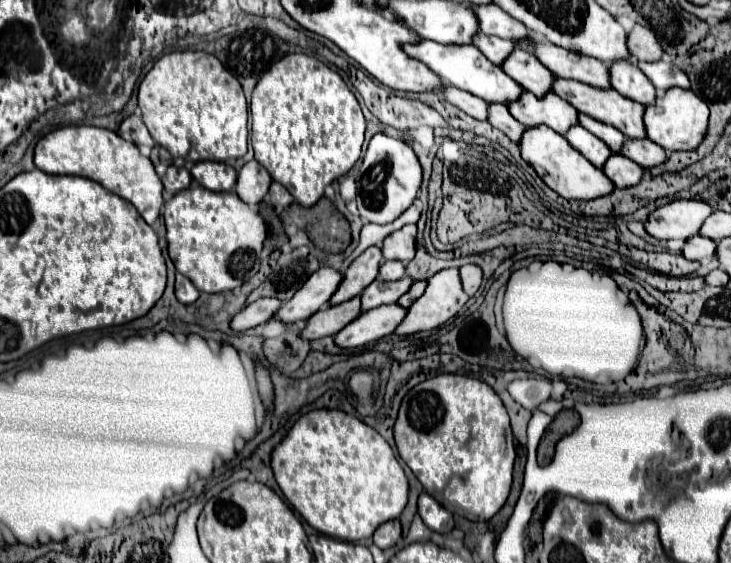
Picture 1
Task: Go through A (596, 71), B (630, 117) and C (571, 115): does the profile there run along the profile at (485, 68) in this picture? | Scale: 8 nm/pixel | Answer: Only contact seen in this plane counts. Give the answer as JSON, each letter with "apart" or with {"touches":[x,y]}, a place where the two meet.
{"A":"apart","B":"apart","C":{"touches":[515,99]}}

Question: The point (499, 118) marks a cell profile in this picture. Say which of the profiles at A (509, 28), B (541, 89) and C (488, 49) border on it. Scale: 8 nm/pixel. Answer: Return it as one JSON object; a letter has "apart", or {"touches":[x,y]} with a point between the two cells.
{"A":"apart","B":"apart","C":"apart"}

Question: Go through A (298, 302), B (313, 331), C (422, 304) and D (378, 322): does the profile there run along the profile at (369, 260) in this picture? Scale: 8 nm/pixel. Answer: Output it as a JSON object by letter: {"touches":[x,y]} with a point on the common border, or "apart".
{"A":{"touches":[337,289]},"B":{"touches":[346,300]},"C":"apart","D":"apart"}

